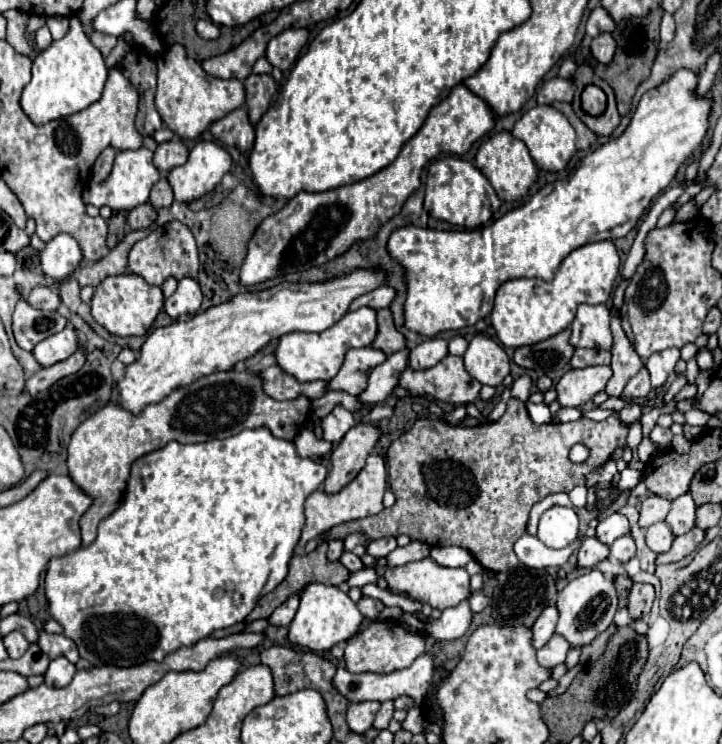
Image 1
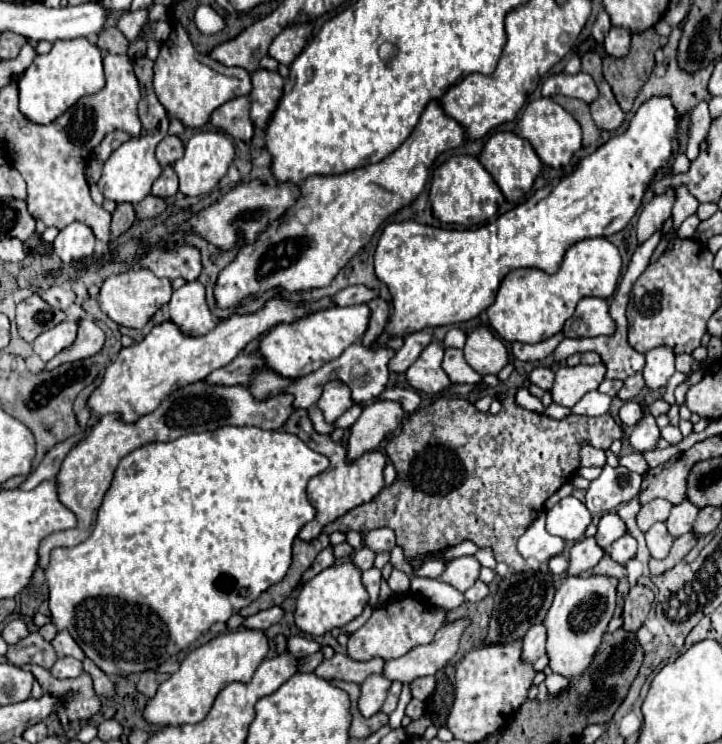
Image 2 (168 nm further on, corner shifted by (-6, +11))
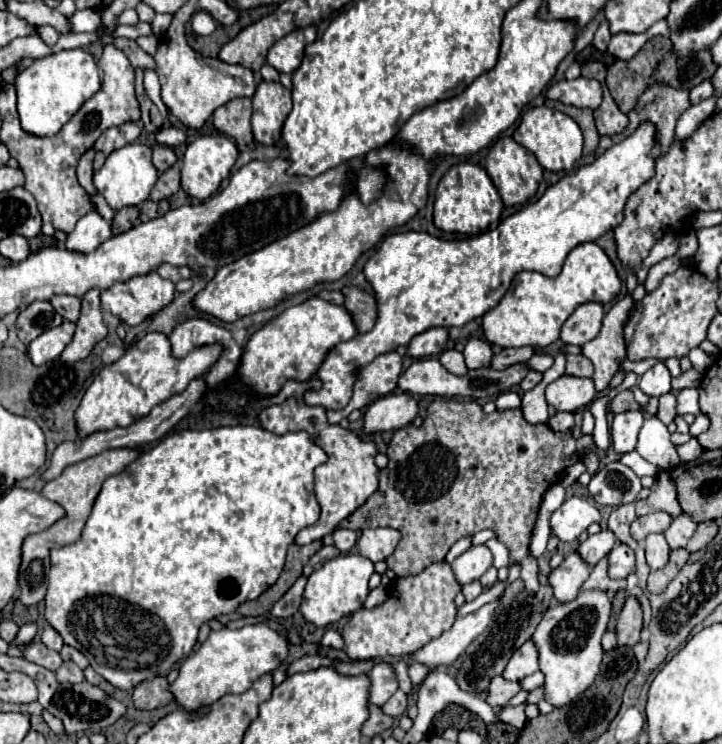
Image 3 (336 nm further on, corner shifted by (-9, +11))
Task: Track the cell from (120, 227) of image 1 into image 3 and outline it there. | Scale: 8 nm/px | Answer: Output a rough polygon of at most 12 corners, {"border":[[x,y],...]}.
{"border":[[122,207],[112,221],[112,233],[124,233],[140,223],[138,207]]}

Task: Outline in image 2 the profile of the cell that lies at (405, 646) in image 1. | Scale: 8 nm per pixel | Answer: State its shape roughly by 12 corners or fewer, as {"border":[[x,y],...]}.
{"border":[[415,595],[377,607],[349,635],[355,661],[431,643],[445,613]]}

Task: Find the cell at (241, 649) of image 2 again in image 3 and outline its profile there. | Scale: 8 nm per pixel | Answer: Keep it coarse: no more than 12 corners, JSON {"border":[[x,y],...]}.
{"border":[[266,623],[212,631],[170,685],[184,709],[244,693],[288,657]]}

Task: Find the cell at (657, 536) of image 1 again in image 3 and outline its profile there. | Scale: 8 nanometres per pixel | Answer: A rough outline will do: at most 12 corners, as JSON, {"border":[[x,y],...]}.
{"border":[[662,533],[644,541],[646,563],[662,569],[670,557]]}

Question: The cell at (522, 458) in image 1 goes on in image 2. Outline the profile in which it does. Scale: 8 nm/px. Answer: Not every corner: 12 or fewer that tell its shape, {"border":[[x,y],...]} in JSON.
{"border":[[505,397],[415,411],[395,483],[323,531],[391,527],[413,567],[469,539],[517,537],[611,413],[551,419]]}

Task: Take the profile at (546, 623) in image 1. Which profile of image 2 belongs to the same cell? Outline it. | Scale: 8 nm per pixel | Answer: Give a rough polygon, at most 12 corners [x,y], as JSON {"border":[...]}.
{"border":[[533,625],[523,637],[523,659],[535,663],[545,653],[547,629]]}

